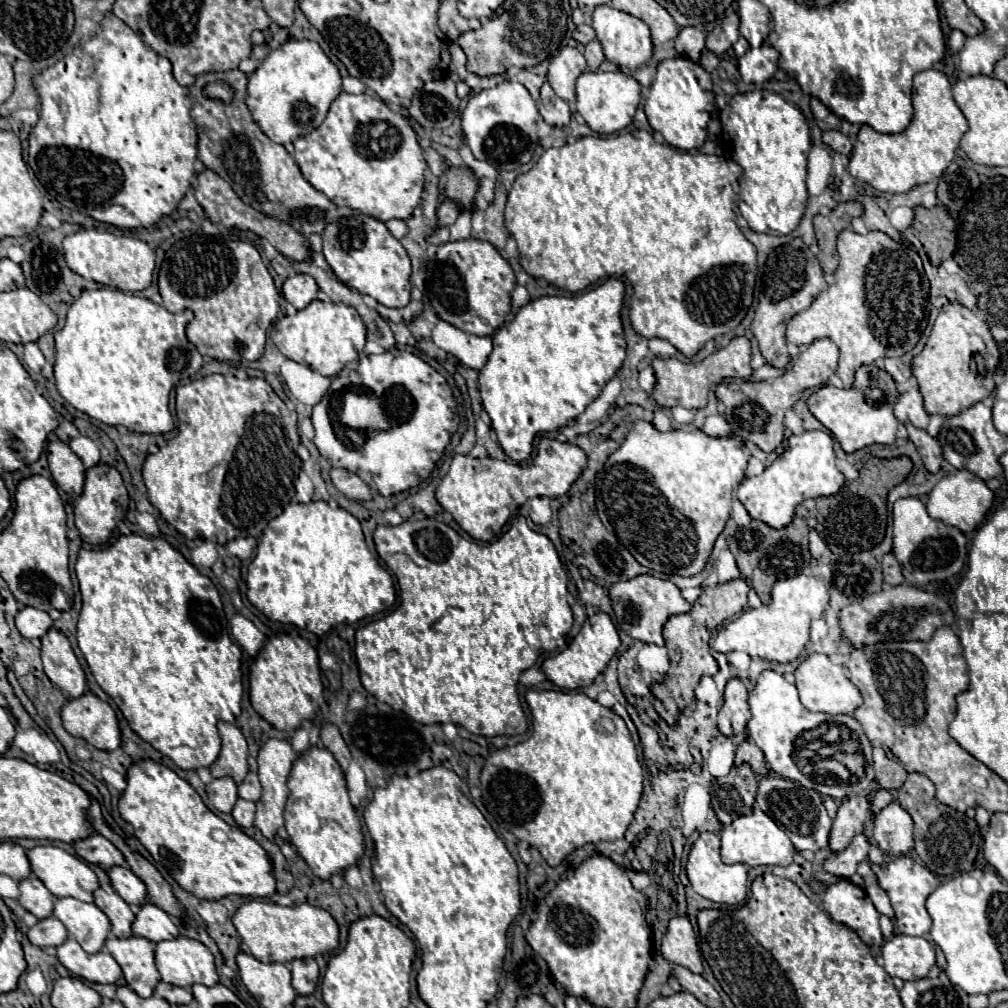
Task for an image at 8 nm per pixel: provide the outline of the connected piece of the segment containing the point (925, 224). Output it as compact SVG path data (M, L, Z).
M942 205L918 213L918 219L912 227L932 265L940 265L944 259L952 257L956 249L956 223L948 217Z

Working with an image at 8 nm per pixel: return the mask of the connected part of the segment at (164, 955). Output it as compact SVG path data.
M176 937L156 943L156 967L162 981L170 985L190 987L194 983L218 983L212 951L192 937Z

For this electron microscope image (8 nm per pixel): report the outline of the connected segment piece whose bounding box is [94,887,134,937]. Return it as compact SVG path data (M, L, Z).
M102 887L96 889L94 893L94 903L108 915L112 923L112 935L116 937L130 937L132 935L132 919L134 913L130 905L118 895L118 893L106 893Z

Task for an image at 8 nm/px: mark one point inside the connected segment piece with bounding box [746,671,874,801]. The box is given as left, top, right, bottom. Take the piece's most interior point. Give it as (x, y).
(831, 755)

